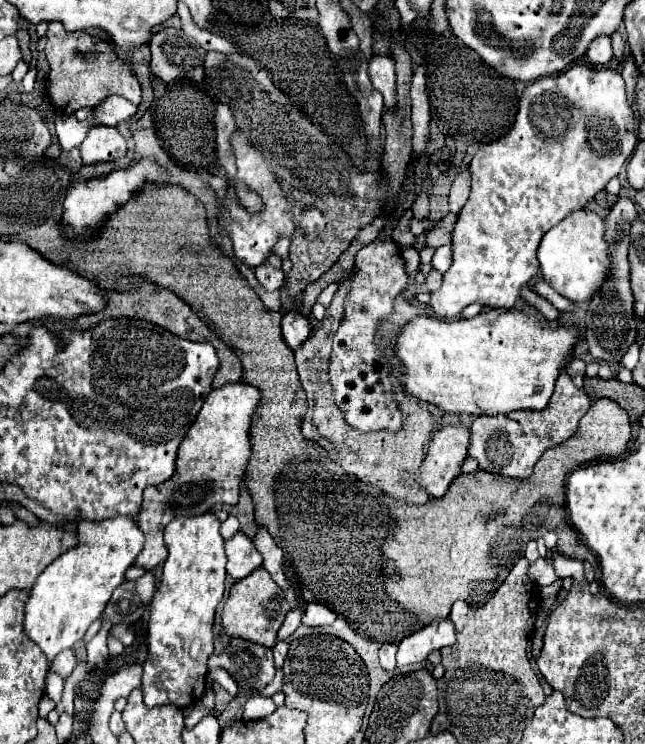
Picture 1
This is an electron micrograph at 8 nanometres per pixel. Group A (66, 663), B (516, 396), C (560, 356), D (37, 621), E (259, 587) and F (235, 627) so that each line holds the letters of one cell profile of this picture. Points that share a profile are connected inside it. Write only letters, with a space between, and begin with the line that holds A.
A
B C
D
E F

